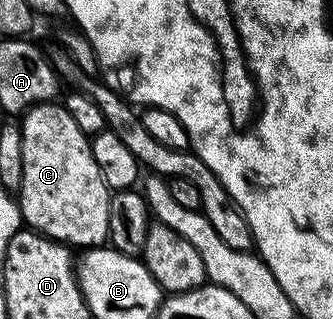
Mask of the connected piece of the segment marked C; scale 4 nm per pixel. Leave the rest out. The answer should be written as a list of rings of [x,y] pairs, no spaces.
[[[62,102],[38,103],[30,107],[21,116],[21,185],[17,192],[17,202],[22,215],[22,222],[32,231],[66,243],[75,249],[102,247],[108,242],[109,233],[109,201],[112,192],[107,190],[101,177],[101,169],[97,169],[97,161],[93,161],[90,138],[81,129],[77,129],[77,121],[69,117],[66,106]]]

